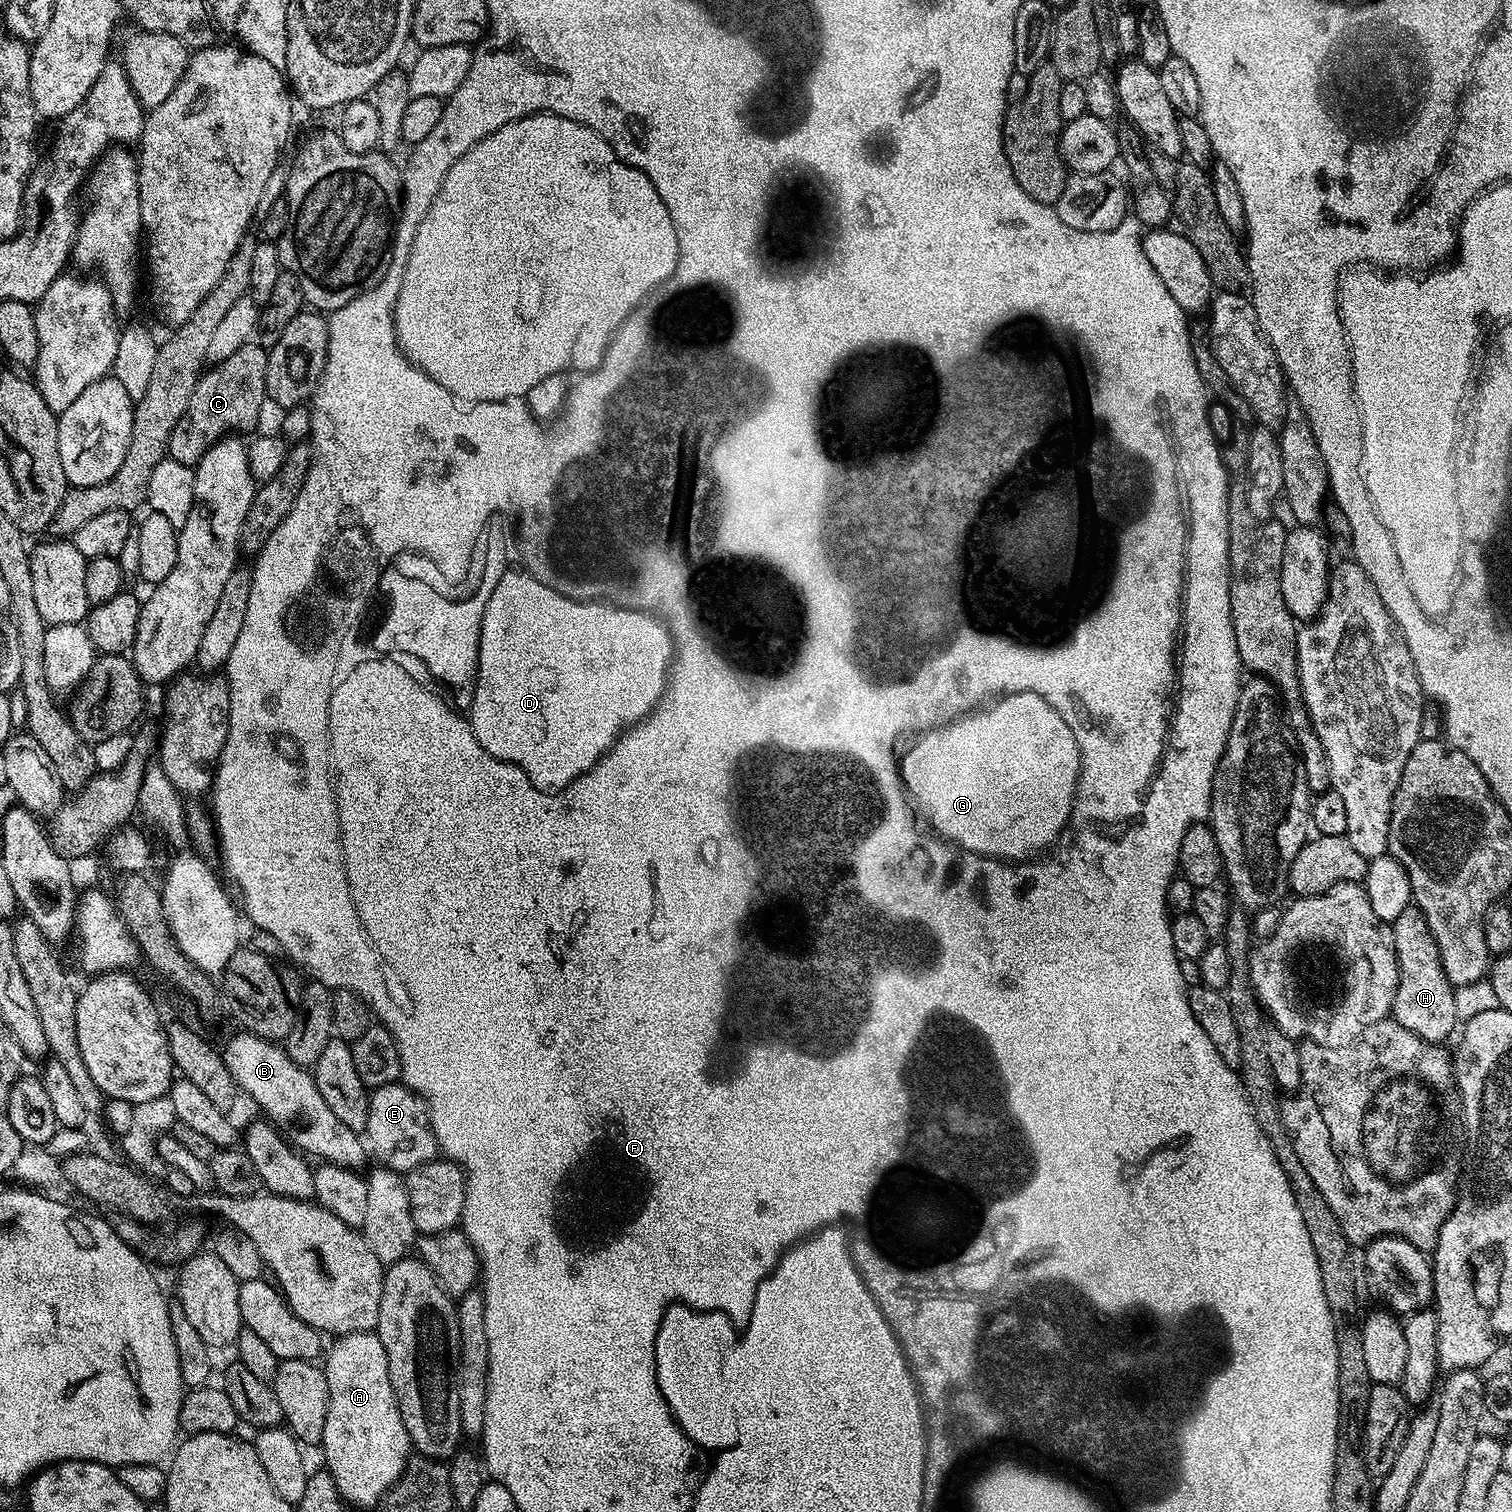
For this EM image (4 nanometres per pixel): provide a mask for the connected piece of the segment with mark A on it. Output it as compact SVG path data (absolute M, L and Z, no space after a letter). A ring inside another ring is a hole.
M375 1331L337 1336L322 1360L328 1383L328 1409L319 1444L325 1450L324 1467L334 1478L338 1494L353 1509L372 1508L383 1501L389 1488L408 1464L413 1451L402 1414L390 1386L386 1346Z

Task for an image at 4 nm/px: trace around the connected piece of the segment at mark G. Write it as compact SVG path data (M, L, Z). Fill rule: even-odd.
M1033 692L1007 693L999 697L995 702L989 703L971 714L964 714L951 722L945 722L937 727L929 728L923 734L917 736L920 737L905 750L904 757L899 757L898 771L902 787L911 807L918 813L919 819L921 816L933 828L931 831L939 839L971 855L987 856L989 860L1028 862L1039 857L1045 850L1051 849L1052 845L1059 840L1061 832L1067 829L1068 817L1072 814L1072 801L1076 799L1080 779L1080 747L1070 730L1070 726L1066 726L1063 718L1038 694Z

